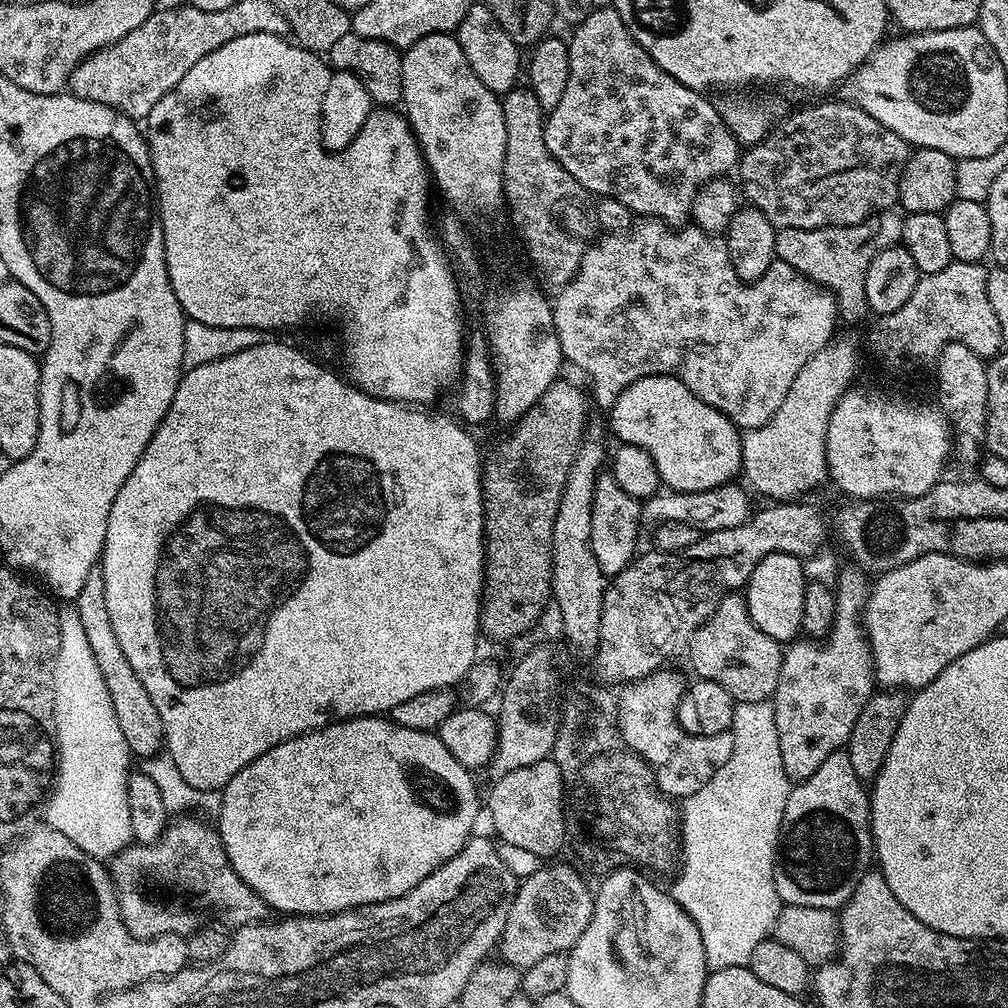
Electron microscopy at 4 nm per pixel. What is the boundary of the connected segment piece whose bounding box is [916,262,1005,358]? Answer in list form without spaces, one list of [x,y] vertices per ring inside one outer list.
[[[954,262],[946,266],[933,276],[924,276],[916,285],[920,290],[932,290],[936,296],[954,296],[954,300],[946,298],[942,304],[948,304],[948,308],[956,308],[954,314],[950,314],[953,334],[964,336],[965,345],[974,350],[974,354],[991,358],[1005,347],[1002,342],[1002,326],[998,326],[998,317],[990,306],[990,298],[986,298],[986,278],[988,273],[983,263],[961,264]]]

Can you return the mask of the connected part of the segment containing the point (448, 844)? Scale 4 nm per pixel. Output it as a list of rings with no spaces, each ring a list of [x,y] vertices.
[[[383,715],[355,716],[353,720],[337,720],[324,728],[315,728],[313,732],[304,732],[301,736],[290,738],[254,758],[230,782],[225,784],[220,798],[218,831],[226,854],[230,858],[230,866],[268,905],[269,909],[280,914],[297,916],[331,916],[334,912],[347,912],[361,908],[364,904],[381,904],[387,900],[398,898],[418,882],[425,880],[438,866],[442,866],[450,858],[454,858],[462,850],[462,846],[473,835],[472,827],[476,824],[476,815],[482,812],[482,796],[476,793],[476,784],[472,781],[473,773],[462,762],[454,758],[446,746],[442,746],[439,735],[435,731],[423,732],[410,730],[406,726],[398,726],[391,718]]]

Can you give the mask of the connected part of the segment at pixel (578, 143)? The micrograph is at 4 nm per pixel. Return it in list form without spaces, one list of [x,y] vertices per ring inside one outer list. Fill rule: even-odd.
[[[611,6],[593,7],[592,13],[582,23],[575,25],[571,32],[572,40],[567,41],[570,74],[566,78],[566,91],[562,93],[558,106],[554,106],[554,110],[547,113],[544,122],[544,137],[550,154],[593,197],[616,199],[640,218],[660,220],[671,226],[687,225],[692,214],[691,203],[694,202],[694,196],[698,194],[699,188],[712,179],[727,177],[730,173],[728,171],[731,168],[733,171],[737,167],[742,155],[742,145],[736,141],[734,134],[726,126],[724,119],[720,117],[719,107],[715,103],[711,104],[704,97],[707,95],[703,91],[682,86],[682,82],[678,82],[673,76],[666,74],[666,70],[662,70],[662,66],[658,66],[658,62],[654,62],[654,58],[650,58],[650,54],[646,54],[646,50],[642,50],[640,43],[630,34],[626,22],[622,22],[616,8]]]

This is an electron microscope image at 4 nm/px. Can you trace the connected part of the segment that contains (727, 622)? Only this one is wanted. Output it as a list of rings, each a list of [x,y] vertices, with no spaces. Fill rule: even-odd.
[[[731,592],[720,600],[715,614],[689,640],[688,654],[699,679],[716,680],[739,703],[769,699],[775,692],[783,647],[754,626],[747,597],[740,592]]]

